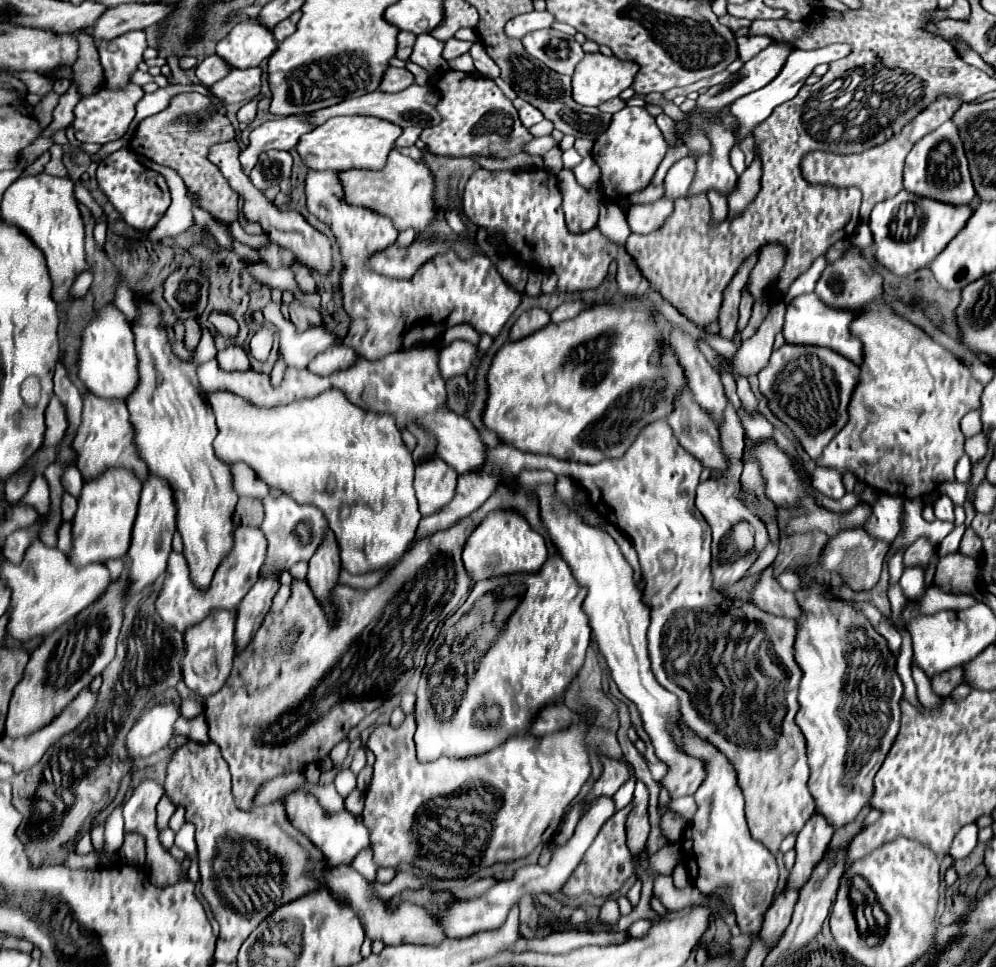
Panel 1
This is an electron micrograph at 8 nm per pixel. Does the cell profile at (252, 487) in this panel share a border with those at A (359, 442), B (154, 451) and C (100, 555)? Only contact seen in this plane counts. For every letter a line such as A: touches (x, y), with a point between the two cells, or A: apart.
A: touches (255, 472)
B: touches (232, 481)
C: apart

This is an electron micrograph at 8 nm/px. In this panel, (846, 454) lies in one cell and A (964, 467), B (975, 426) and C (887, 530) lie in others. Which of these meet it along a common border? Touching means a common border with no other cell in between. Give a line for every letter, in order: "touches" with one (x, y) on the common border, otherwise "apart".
A: touches (955, 465)
B: touches (961, 420)
C: touches (892, 495)

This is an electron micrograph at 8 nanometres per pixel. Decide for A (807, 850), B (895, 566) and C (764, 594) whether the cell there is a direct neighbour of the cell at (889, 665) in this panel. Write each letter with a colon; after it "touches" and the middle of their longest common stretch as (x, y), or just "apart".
A: touches (826, 818)
B: apart
C: touches (796, 607)

